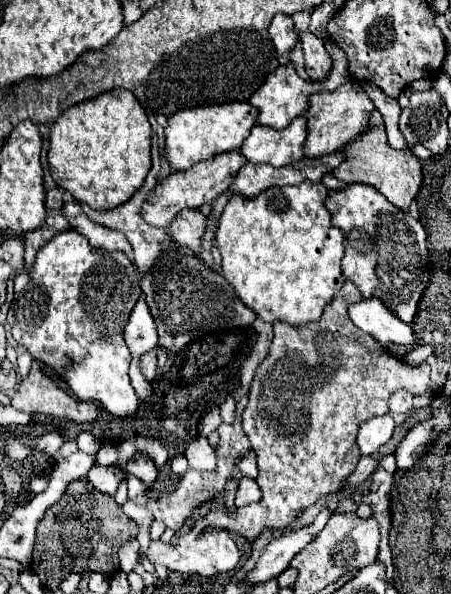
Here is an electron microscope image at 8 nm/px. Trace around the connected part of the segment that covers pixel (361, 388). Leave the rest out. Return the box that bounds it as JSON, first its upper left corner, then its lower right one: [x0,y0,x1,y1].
[146,281,431,577]

